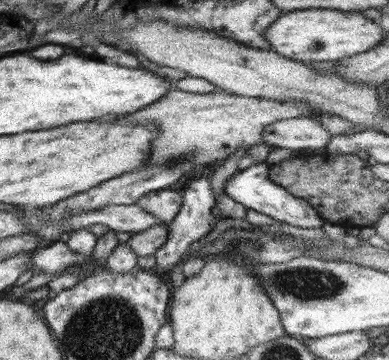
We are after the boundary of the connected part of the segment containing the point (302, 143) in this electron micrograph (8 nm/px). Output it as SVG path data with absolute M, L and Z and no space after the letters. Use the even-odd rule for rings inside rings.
M314 116L277 120L263 128L263 143L296 151L323 148L331 136Z

